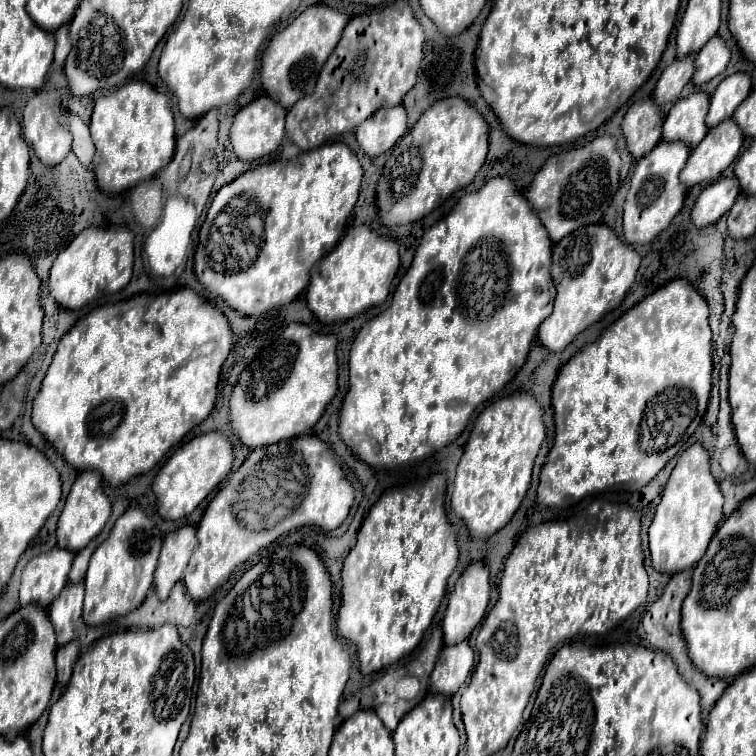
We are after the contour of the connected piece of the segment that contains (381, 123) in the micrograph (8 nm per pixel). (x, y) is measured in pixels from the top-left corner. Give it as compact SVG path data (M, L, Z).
M403 105L383 107L357 127L357 143L369 157L389 151L407 133L407 111Z

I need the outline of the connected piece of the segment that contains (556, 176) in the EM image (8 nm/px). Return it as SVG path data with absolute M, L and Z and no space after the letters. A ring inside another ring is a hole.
M611 135L595 137L591 143L563 151L545 161L545 165L535 175L535 191L533 185L527 189L527 199L531 207L539 213L549 237L553 243L567 237L571 231L599 223L607 207L611 205L613 195L619 189L619 167L621 167L621 151L617 141Z

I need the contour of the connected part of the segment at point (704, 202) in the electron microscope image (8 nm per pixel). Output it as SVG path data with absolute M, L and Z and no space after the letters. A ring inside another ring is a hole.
M721 177L713 181L701 191L693 207L693 213L691 213L693 223L697 227L717 223L733 207L739 193L741 193L741 187L737 177Z

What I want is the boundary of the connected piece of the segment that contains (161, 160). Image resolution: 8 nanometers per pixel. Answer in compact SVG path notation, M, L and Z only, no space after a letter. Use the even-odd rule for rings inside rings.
M127 81L109 95L97 97L89 129L93 145L97 149L95 177L103 193L123 193L129 187L135 187L143 179L153 179L153 175L171 161L175 151L175 123L173 123L171 99L165 93L155 91L153 85L149 85L147 81Z

